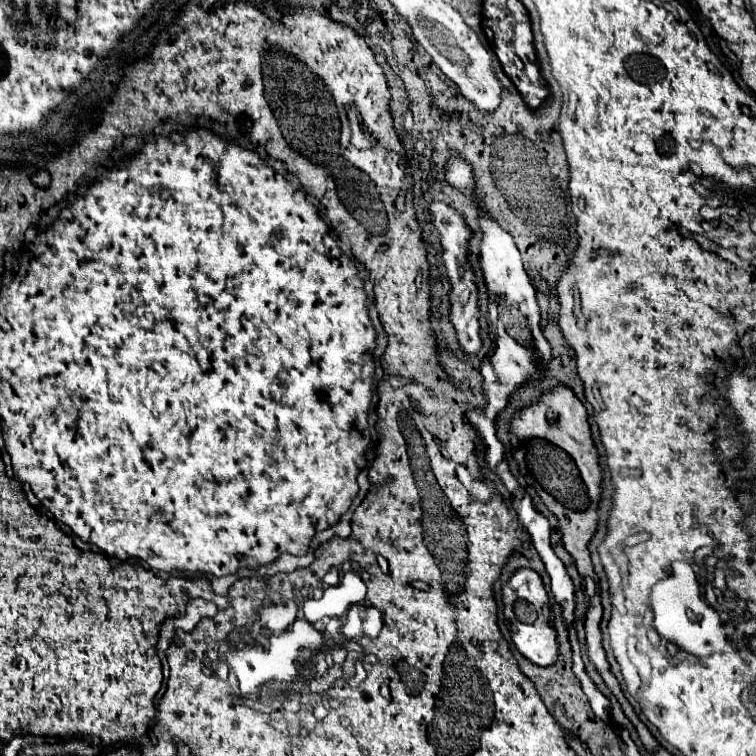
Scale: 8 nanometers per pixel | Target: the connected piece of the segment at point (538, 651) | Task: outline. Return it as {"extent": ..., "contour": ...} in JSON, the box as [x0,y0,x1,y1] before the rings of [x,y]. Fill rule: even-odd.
{"extent":[502,569,558,667],"contour":[[[516,569],[512,577],[502,587],[502,603],[504,603],[504,617],[510,625],[510,637],[514,647],[534,665],[548,667],[558,659],[558,643],[556,643],[556,629],[552,623],[552,615],[548,611],[550,599],[544,589],[540,575],[532,569]]]}

